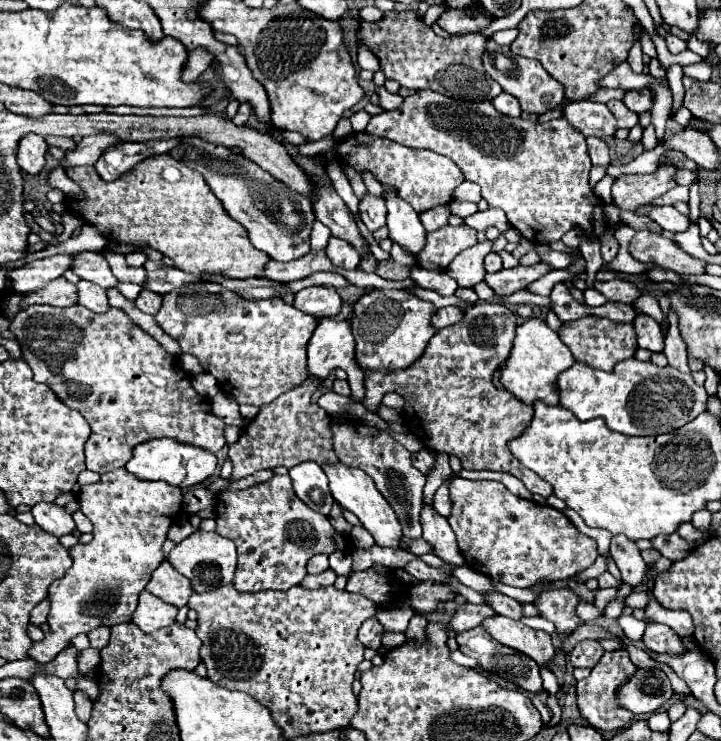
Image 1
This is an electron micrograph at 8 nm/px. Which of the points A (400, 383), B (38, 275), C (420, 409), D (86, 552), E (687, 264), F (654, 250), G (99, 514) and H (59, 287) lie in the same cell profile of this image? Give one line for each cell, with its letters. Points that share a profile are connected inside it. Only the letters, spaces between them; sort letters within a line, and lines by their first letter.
A C
B
D G
E F
H

